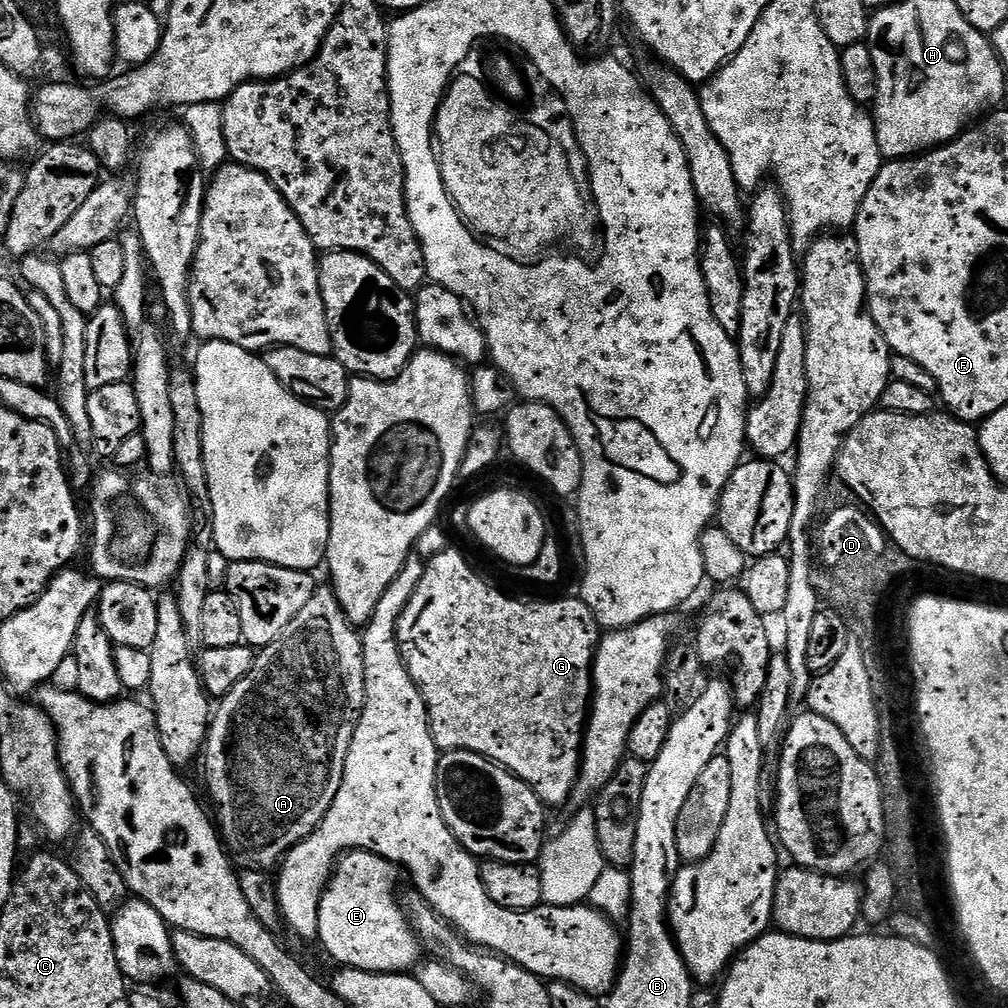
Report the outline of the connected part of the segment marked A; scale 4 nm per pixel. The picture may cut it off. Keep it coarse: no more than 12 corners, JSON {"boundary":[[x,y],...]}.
{"boundary":[[331,587],[219,697],[202,752],[237,865],[342,786],[361,633]]}

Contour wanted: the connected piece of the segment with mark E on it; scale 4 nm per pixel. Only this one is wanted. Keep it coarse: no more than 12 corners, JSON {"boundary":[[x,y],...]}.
{"boundary":[[340,857],[318,910],[337,965],[404,974],[419,937],[393,865]]}

